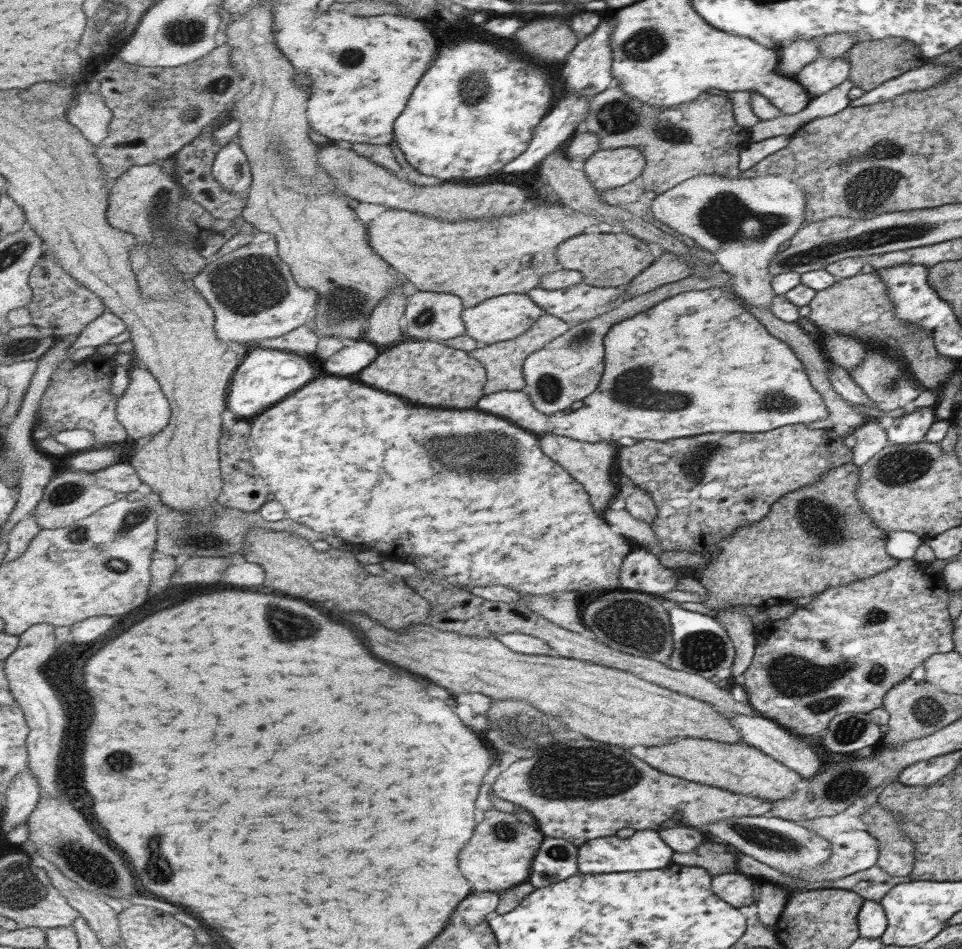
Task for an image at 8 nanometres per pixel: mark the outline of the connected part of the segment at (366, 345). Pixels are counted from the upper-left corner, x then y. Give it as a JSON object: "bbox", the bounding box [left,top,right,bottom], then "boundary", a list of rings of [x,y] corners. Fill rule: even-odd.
{"bbox":[325,339,379,374],"boundary":[[[359,339],[352,346],[343,347],[331,359],[325,360],[325,368],[329,374],[358,374],[379,356],[377,345]]]}

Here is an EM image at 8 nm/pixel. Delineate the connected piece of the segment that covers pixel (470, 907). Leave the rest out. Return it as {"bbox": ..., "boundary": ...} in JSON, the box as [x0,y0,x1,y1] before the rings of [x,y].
{"bbox":[459,892,501,926],"boundary":[[[480,892],[471,894],[461,906],[459,906],[459,914],[463,916],[463,920],[468,925],[475,926],[482,923],[485,919],[490,919],[498,910],[501,893],[497,892]]]}

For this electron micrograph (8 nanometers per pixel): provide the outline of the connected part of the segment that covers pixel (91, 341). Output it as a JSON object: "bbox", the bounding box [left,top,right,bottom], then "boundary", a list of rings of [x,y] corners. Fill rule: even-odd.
{"bbox":[68,310,128,354],"boundary":[[[110,310],[90,322],[82,330],[82,333],[69,349],[68,354],[73,354],[73,352],[77,352],[79,348],[85,348],[85,346],[98,347],[106,344],[105,342],[109,344],[115,336],[119,336],[125,330],[128,330],[126,322]]]}

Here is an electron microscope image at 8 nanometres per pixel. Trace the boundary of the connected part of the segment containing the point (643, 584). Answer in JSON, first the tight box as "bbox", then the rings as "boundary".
{"bbox":[619,547,678,597],"boundary":[[[642,547],[631,550],[621,565],[619,577],[622,590],[641,591],[658,597],[674,590],[678,581],[674,570],[663,571],[658,557]]]}

